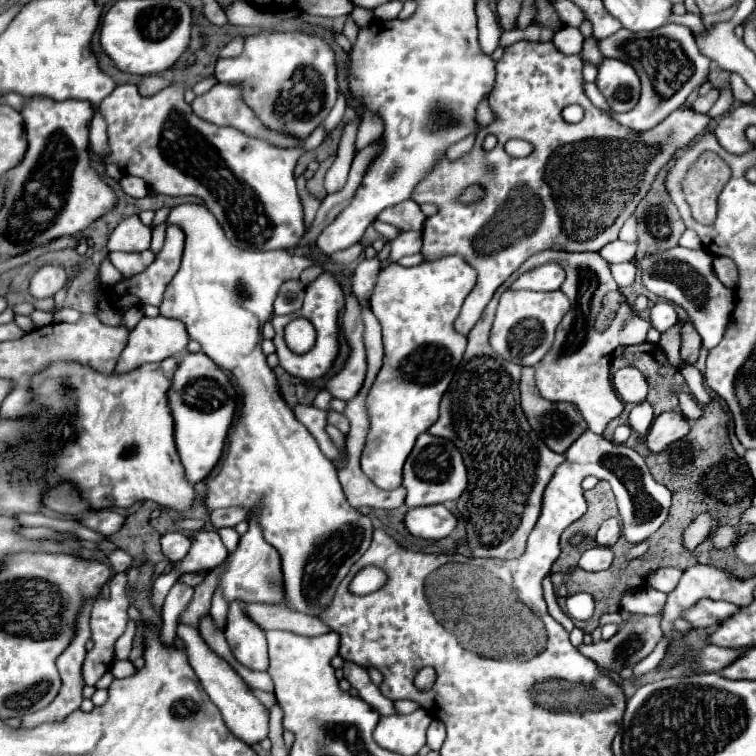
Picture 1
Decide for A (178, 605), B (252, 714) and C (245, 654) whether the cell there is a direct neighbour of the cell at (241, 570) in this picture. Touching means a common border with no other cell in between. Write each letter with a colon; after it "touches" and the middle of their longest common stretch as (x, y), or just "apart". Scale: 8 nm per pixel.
A: touches (185, 607)
B: touches (188, 626)
C: touches (237, 601)

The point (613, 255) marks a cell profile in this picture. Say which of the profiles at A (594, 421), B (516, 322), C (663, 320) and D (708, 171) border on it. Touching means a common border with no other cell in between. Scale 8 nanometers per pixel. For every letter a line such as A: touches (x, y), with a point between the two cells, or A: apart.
A: touches (603, 258)
B: apart
C: apart
D: apart

